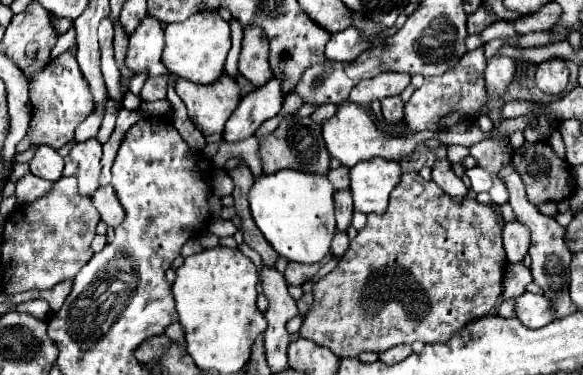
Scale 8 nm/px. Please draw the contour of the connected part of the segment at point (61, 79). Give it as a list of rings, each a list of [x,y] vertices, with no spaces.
[[[76,48],[66,50],[54,58],[44,70],[34,74],[30,80],[30,104],[32,120],[26,138],[20,140],[18,152],[26,152],[34,144],[48,144],[52,148],[62,148],[74,138],[74,128],[94,110],[94,98],[84,74],[76,62]]]

